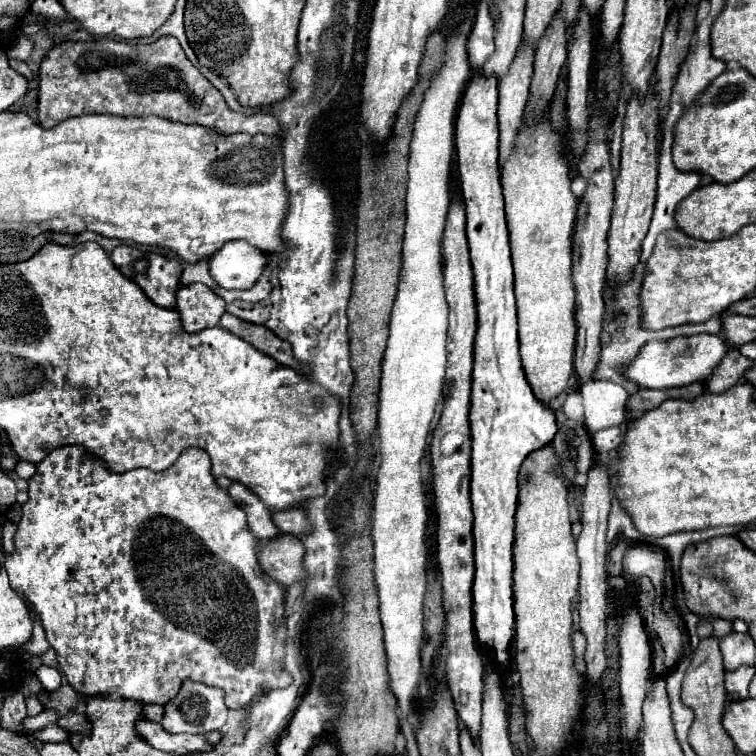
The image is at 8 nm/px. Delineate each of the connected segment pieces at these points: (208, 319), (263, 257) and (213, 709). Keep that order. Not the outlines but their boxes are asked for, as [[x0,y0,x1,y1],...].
[[176,284,226,334],[210,242,268,290],[160,680,228,734]]

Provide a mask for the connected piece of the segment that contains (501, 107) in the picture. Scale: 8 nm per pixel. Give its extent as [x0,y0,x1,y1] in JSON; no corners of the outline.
[498,46,534,166]

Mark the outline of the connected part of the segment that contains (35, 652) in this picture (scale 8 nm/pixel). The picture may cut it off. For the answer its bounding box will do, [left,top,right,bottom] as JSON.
[24,616,50,656]

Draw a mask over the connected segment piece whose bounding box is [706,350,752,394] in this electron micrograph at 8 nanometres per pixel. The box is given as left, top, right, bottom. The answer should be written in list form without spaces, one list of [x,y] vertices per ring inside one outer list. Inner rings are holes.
[[[730,350],[726,358],[718,364],[718,370],[714,370],[714,378],[706,382],[706,390],[712,394],[720,394],[728,388],[732,388],[736,382],[742,380],[742,374],[752,366],[752,360],[742,356],[738,350]]]

